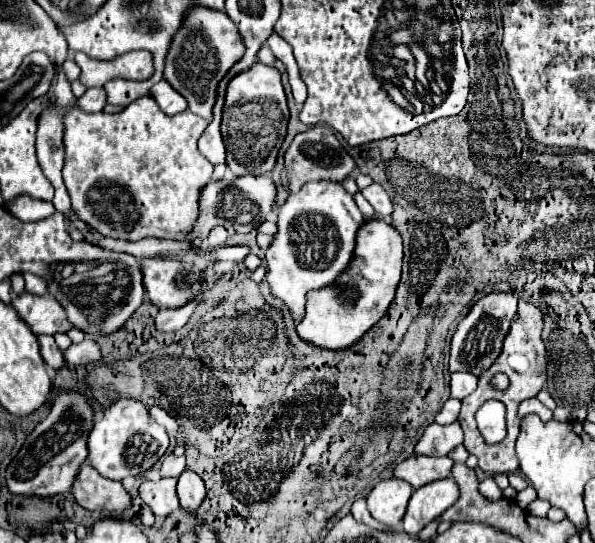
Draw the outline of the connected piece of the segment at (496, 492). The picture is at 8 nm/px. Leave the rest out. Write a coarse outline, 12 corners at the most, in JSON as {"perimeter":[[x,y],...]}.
{"perimeter":[[485,477],[479,483],[487,499],[499,499],[501,489],[493,477]]}

